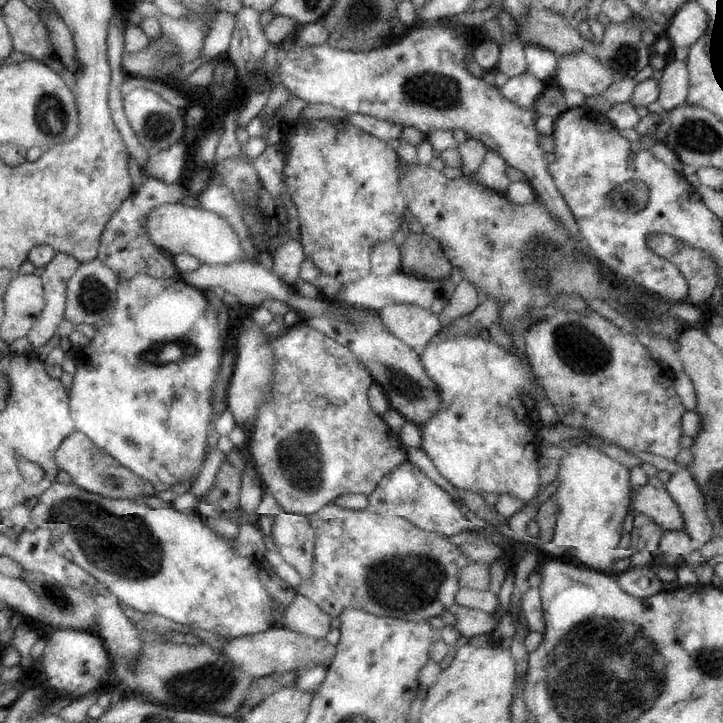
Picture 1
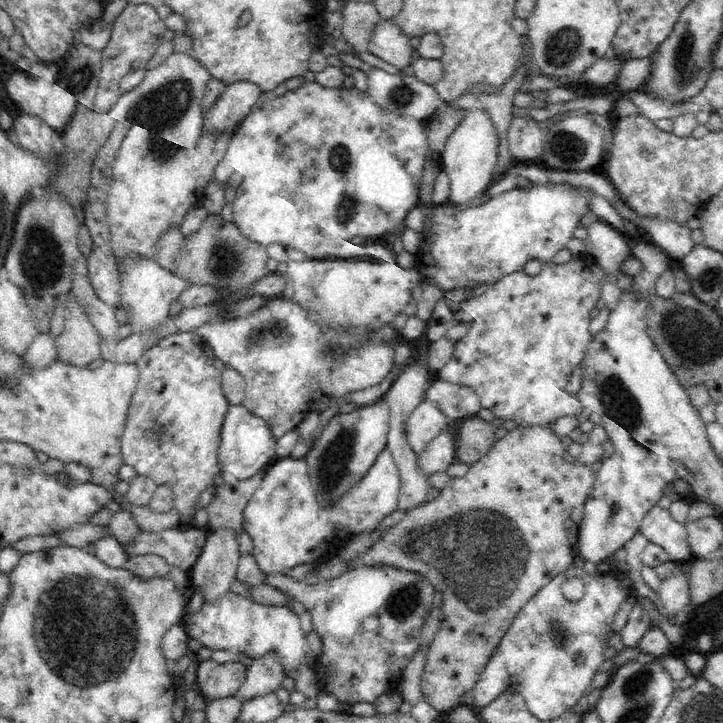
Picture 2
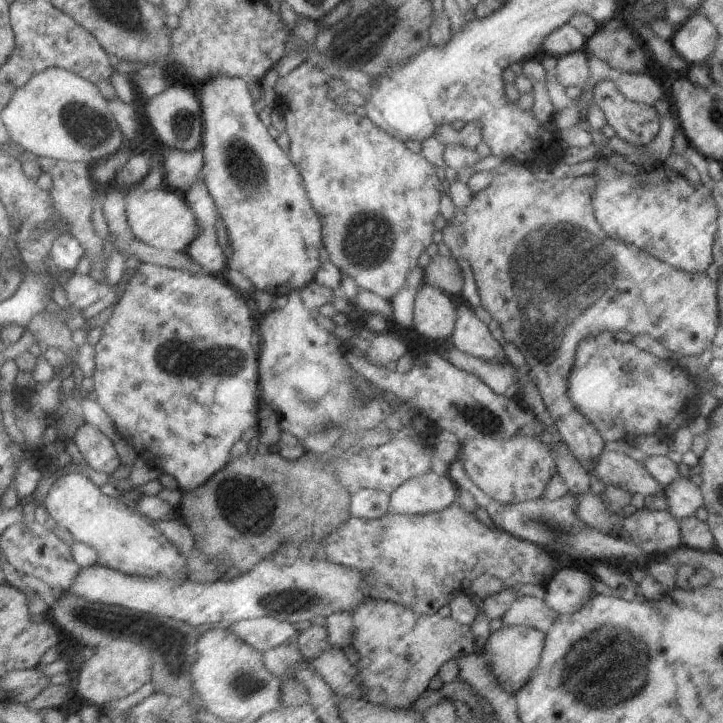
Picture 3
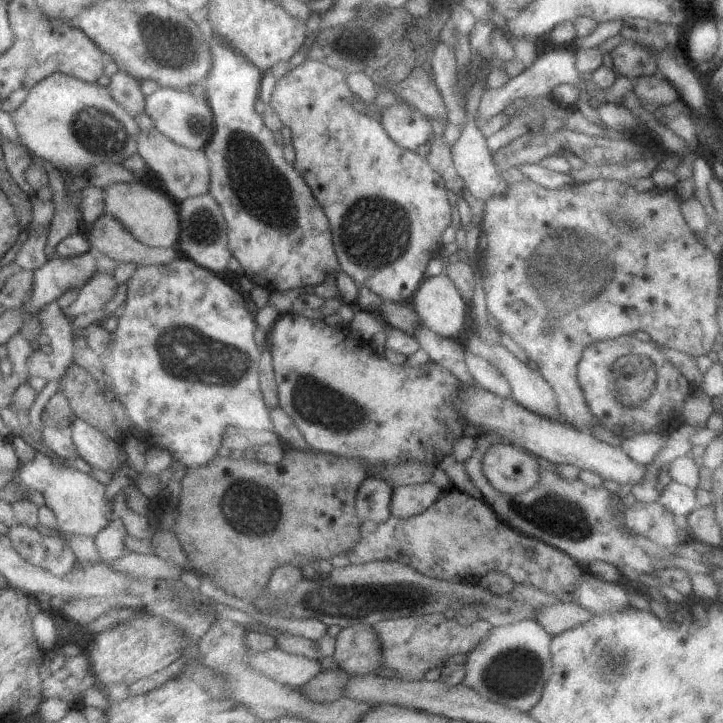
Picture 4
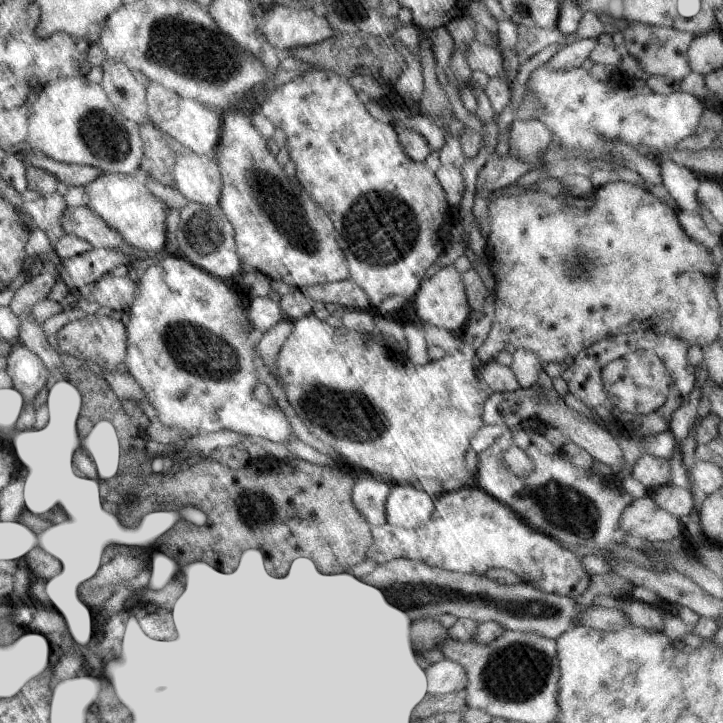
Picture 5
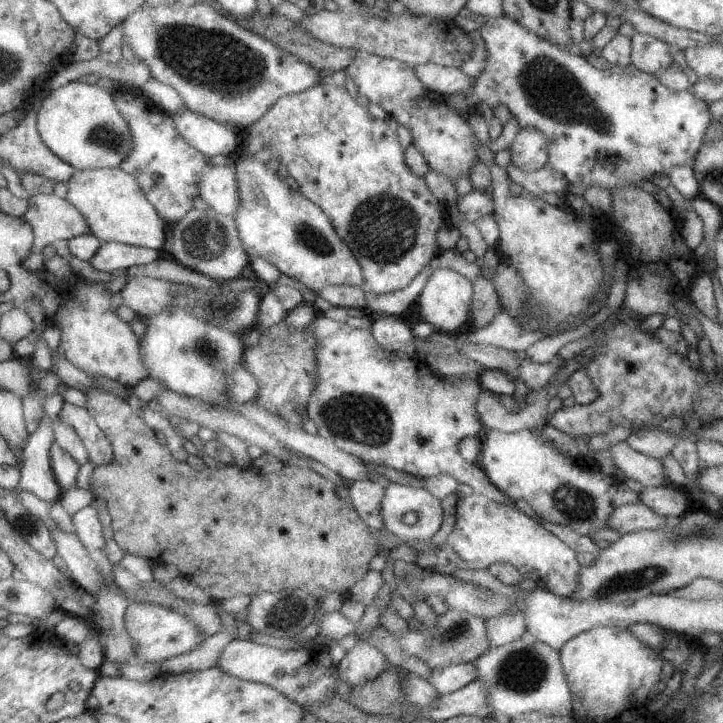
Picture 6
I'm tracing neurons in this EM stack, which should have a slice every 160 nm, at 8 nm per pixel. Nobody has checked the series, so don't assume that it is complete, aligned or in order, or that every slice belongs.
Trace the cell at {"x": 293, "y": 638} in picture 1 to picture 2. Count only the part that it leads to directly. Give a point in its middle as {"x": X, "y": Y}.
{"x": 79, "y": 344}

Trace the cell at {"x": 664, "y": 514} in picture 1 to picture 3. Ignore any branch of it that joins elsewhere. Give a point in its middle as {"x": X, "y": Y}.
{"x": 611, "y": 467}

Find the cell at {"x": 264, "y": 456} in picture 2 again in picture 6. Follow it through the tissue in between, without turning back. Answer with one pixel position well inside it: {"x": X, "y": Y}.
{"x": 399, "y": 499}

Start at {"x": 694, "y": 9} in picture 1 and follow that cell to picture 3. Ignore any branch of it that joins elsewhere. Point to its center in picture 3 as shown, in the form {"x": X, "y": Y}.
{"x": 694, "y": 39}

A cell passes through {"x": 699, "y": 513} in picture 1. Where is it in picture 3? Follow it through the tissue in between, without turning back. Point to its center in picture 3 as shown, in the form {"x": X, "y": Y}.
{"x": 684, "y": 497}

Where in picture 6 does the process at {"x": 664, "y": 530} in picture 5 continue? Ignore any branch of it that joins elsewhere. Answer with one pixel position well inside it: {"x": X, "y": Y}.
{"x": 626, "y": 520}

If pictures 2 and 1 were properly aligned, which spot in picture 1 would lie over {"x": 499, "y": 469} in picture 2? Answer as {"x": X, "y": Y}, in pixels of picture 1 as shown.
{"x": 460, "y": 244}

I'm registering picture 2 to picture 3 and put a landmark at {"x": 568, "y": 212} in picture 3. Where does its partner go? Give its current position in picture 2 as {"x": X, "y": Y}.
{"x": 539, "y": 562}

